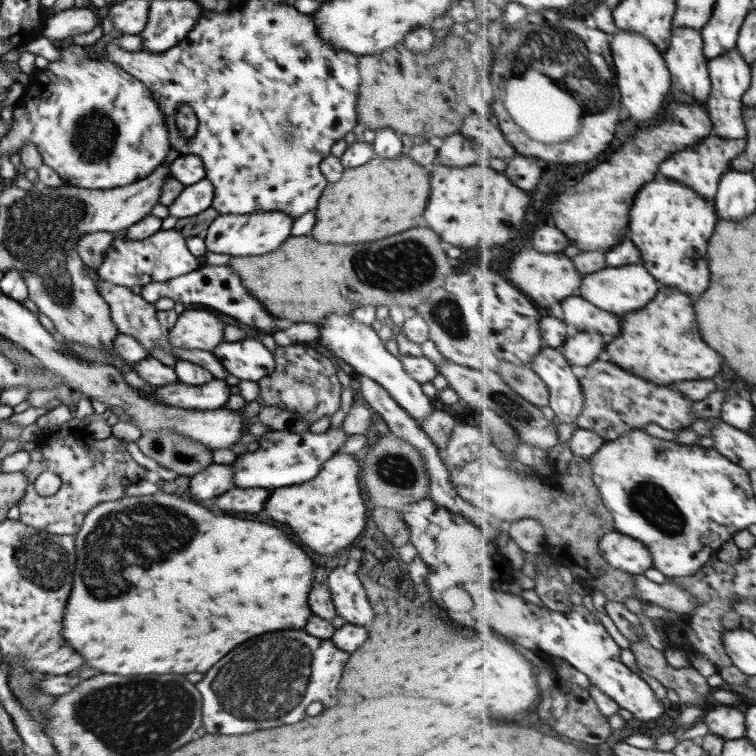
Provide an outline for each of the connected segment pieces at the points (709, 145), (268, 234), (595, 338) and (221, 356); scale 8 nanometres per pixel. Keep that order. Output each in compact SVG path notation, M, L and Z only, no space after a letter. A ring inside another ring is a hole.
M716 134L707 136L699 140L697 144L690 146L688 150L683 150L679 154L671 156L666 162L662 163L660 176L667 176L671 180L677 180L681 184L687 184L695 192L703 194L709 202L714 203L723 174L731 170L735 160L747 149L747 138L741 140L729 140L721 138Z
M281 210L253 212L243 215L219 215L203 232L203 242L209 252L227 254L227 256L257 256L275 250L287 236L291 228L291 218Z
M576 332L573 336L567 337L561 349L571 366L588 367L597 361L599 354L605 350L605 342L601 334Z
M259 339L222 341L210 351L220 366L239 380L258 382L274 370L272 352Z

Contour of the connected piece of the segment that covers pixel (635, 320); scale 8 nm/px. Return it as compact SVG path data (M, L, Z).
M663 288L659 298L655 298L647 310L639 310L623 318L621 334L607 346L607 354L617 366L623 366L634 376L641 376L642 380L659 386L713 378L721 370L723 362L721 354L709 348L695 328L695 310L691 298L679 290L669 288Z

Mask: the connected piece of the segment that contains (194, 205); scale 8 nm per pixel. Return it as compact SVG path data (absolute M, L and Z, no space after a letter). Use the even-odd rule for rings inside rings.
M206 178L183 187L181 193L173 199L173 203L167 206L168 216L181 219L195 215L211 206L212 196L213 186Z

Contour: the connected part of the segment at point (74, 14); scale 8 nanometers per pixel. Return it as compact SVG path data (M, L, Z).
M71 7L58 11L45 19L42 35L49 41L58 44L60 41L75 34L89 32L94 26L100 25L96 14L88 8Z

